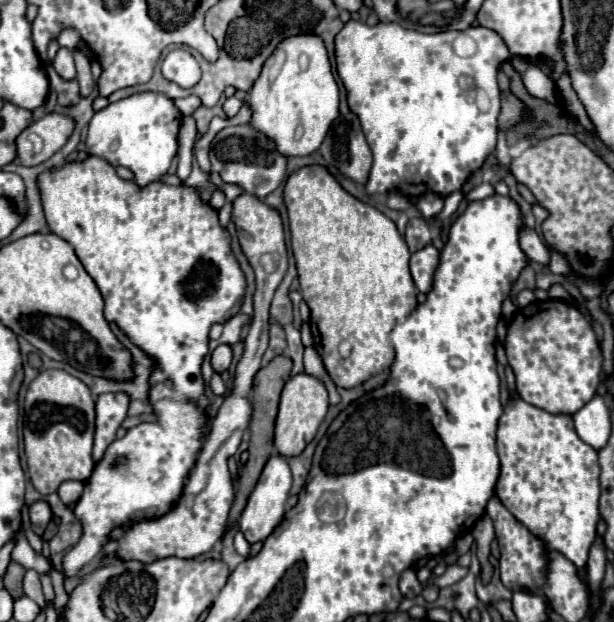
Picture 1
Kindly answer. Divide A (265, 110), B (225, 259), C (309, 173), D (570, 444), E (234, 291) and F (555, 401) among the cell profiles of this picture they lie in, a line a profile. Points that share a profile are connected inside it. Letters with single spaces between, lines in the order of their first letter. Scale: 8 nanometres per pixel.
A
B E
C
D
F

